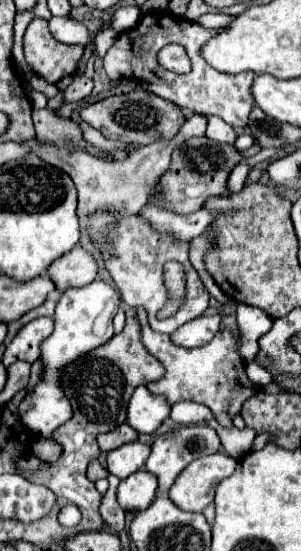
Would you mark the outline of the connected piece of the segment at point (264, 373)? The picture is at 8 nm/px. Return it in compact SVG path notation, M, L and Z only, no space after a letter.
M251 359L251 361L247 363L247 377L249 377L253 383L259 383L261 387L265 387L265 385L269 385L269 383L273 381L271 373L269 373L263 365L259 365L257 359Z

